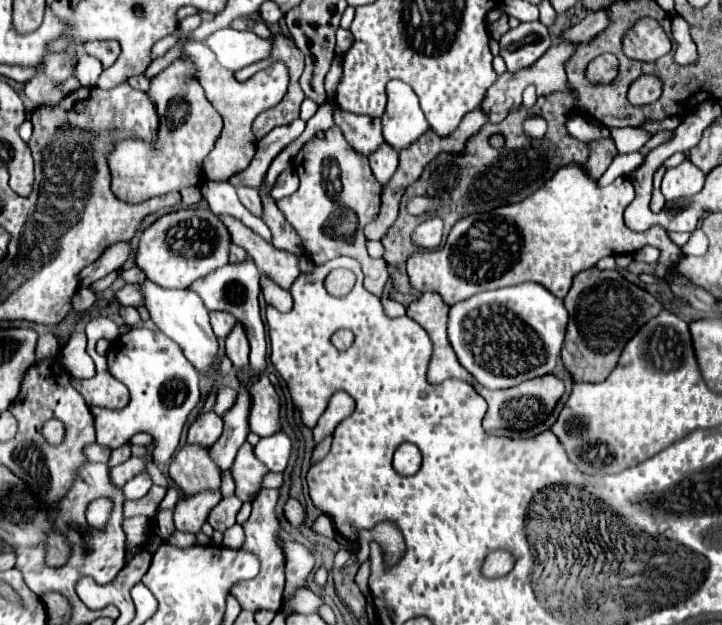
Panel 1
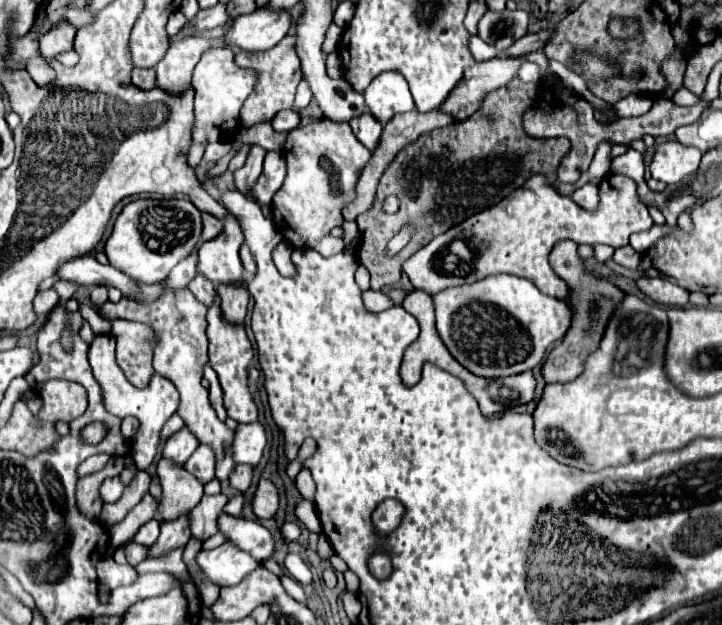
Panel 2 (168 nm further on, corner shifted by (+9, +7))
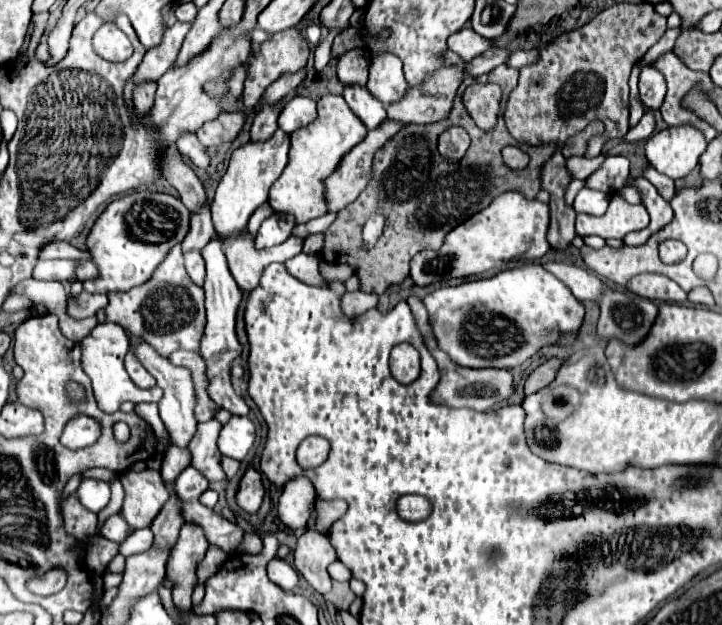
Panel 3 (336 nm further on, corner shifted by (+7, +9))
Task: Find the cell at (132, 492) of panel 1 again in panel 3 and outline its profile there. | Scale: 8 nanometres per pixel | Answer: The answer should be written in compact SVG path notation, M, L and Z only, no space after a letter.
M84 479L76 489L76 497L88 511L98 515L110 501L110 487L106 481Z

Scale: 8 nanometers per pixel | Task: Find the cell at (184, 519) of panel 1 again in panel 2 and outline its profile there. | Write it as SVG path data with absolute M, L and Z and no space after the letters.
M180 515L172 521L160 523L160 539L150 547L150 557L166 555L176 547L184 547L190 539L190 527L188 527L188 515Z

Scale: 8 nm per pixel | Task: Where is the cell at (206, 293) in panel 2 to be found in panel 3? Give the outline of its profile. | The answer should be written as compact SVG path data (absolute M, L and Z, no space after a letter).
M186 251L184 253L184 263L186 263L186 271L188 271L190 279L196 285L202 285L206 271L204 271L204 261L202 261L200 251Z

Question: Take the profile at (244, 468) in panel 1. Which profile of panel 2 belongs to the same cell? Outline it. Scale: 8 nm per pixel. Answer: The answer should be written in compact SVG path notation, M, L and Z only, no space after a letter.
M184 291L184 295L164 295L156 307L144 307L142 303L132 303L130 299L124 299L120 303L106 303L102 307L102 317L106 319L128 319L138 321L148 327L152 327L160 335L160 347L154 351L154 371L168 377L178 393L180 393L180 407L178 415L184 419L186 427L200 439L200 443L208 443L216 451L216 479L226 481L232 471L236 469L236 461L232 459L232 441L234 431L230 431L224 421L216 417L216 411L212 409L208 401L208 391L202 387L202 369L208 365L208 337L206 337L206 313L208 309L196 301L196 297L190 291Z

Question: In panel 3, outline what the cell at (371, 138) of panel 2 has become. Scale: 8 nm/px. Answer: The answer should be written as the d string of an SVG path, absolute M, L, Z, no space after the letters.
M344 85L342 97L350 105L350 109L364 121L368 129L376 129L386 119L384 103L372 97L372 93L362 85Z

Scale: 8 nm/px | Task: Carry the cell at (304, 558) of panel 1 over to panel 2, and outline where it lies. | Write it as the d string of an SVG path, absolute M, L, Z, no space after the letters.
M224 513L220 517L220 531L232 543L238 543L240 549L248 551L256 561L266 561L276 553L276 541L272 533L258 521L248 521L244 517L232 517Z

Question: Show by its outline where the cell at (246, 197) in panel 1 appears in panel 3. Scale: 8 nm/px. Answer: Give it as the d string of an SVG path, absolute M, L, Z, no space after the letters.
M182 131L180 137L178 137L178 141L176 141L176 145L178 145L178 151L180 151L182 155L190 157L192 163L194 163L196 167L200 167L200 149L206 149L206 147L202 147L202 145L198 143L198 139L196 139L194 133Z

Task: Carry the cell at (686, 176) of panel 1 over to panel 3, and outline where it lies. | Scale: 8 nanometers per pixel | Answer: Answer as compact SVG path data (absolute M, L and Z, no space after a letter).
M690 125L666 127L646 141L648 161L672 179L686 177L698 163L700 155L706 151L704 133Z

